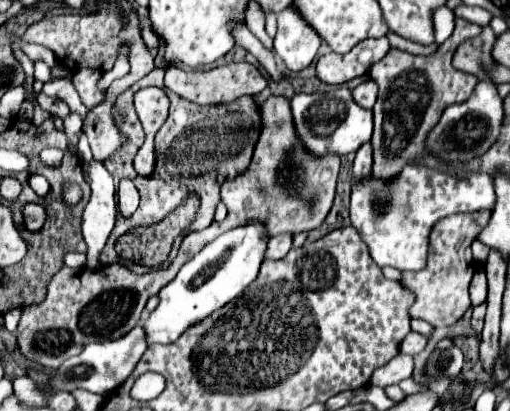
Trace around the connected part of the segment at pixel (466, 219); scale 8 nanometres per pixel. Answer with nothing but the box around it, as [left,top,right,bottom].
[400,213,490,327]

